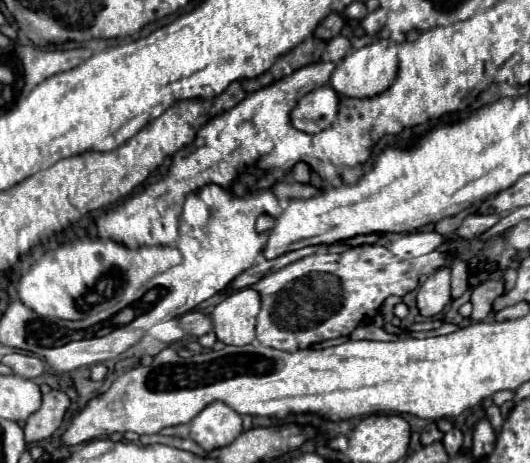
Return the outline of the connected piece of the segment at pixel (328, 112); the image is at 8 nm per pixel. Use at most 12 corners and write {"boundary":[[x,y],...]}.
{"boundary":[[330,87],[306,93],[290,119],[304,133],[334,125],[338,93]]}

